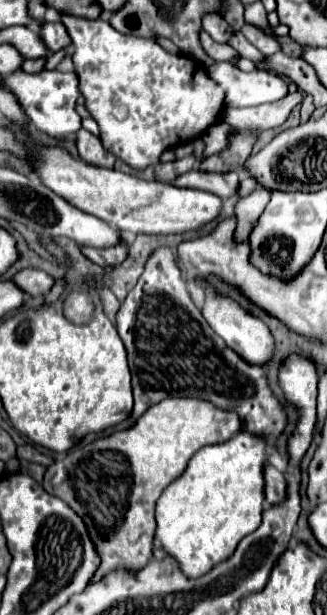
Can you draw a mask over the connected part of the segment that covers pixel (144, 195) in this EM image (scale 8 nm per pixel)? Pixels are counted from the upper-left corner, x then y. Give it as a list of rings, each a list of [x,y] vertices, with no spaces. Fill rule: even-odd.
[[[59,147],[33,151],[33,157],[35,173],[51,191],[67,199],[77,209],[103,219],[105,223],[117,227],[123,233],[129,231],[131,235],[181,235],[187,231],[203,229],[221,213],[221,199],[207,191],[175,187],[171,183],[159,181],[143,181],[115,169],[93,167],[81,159],[73,159],[65,149]]]

